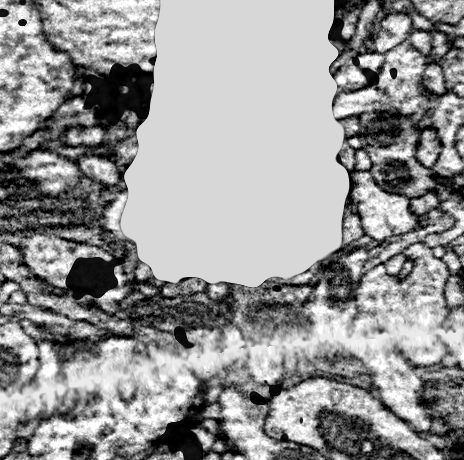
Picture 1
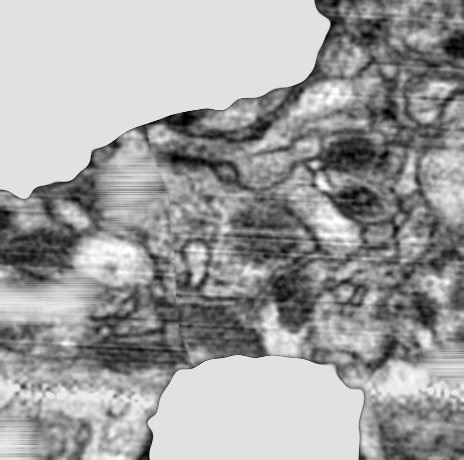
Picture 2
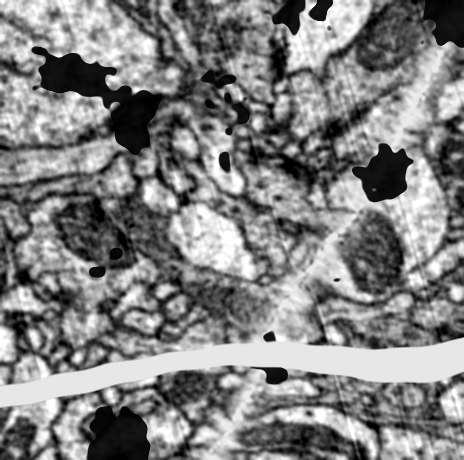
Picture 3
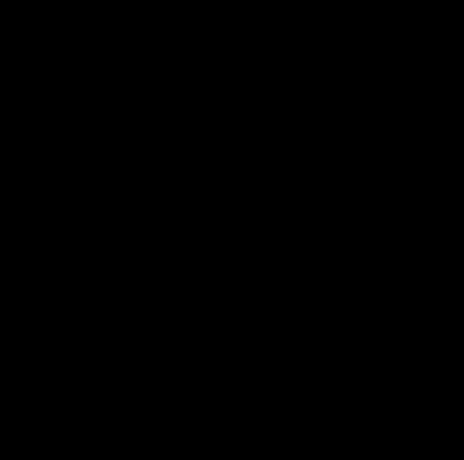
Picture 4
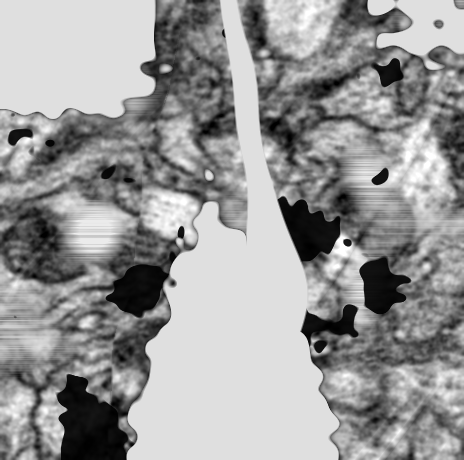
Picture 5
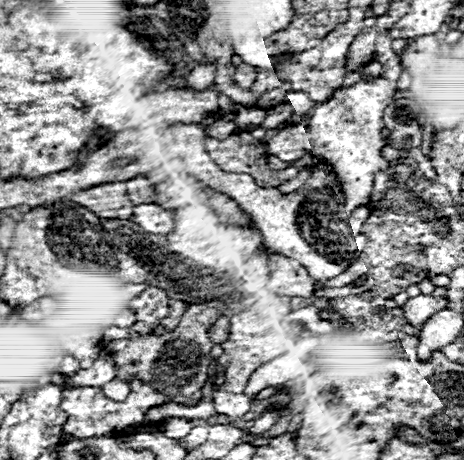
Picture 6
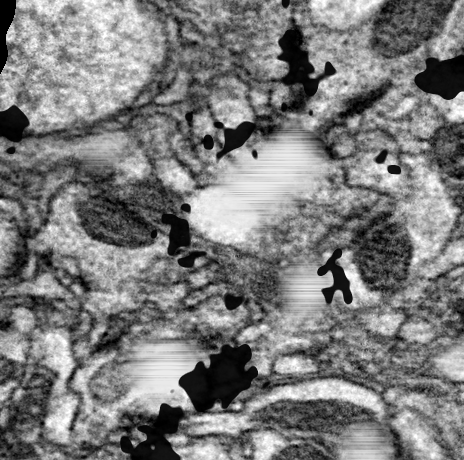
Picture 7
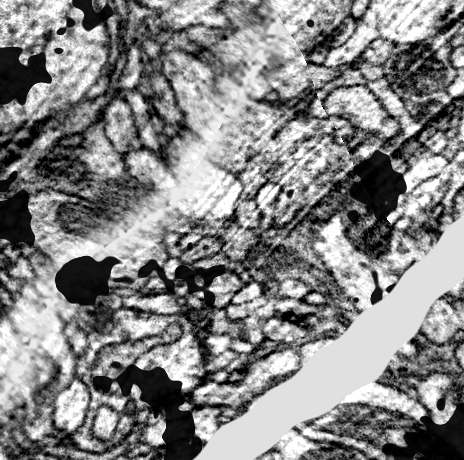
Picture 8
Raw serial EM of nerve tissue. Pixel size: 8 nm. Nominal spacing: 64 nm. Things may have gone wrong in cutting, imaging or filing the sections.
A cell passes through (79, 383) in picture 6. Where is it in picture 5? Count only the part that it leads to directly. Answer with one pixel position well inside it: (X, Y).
(76, 370)

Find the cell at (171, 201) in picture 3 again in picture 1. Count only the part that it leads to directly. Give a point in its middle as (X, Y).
(98, 168)

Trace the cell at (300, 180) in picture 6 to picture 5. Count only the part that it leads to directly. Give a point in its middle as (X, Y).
(312, 190)

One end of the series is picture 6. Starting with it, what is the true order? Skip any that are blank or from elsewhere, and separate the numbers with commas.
6, 5, 3, 7, 8, 2, 1

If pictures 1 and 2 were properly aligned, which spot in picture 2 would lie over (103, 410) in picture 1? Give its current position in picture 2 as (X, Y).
(58, 451)

